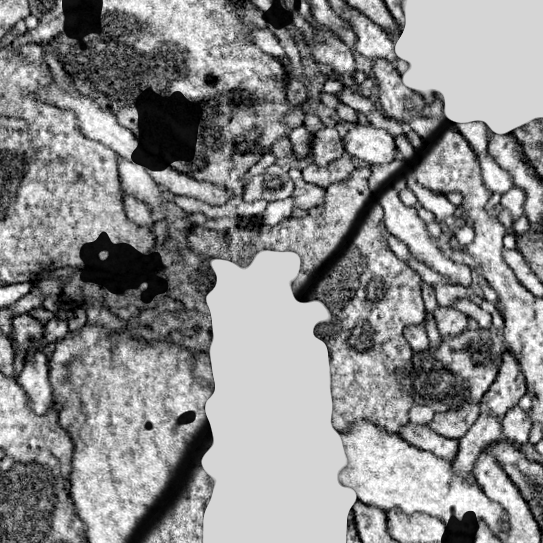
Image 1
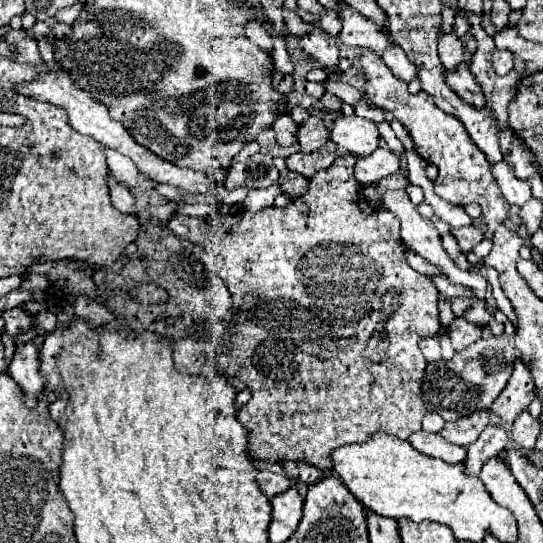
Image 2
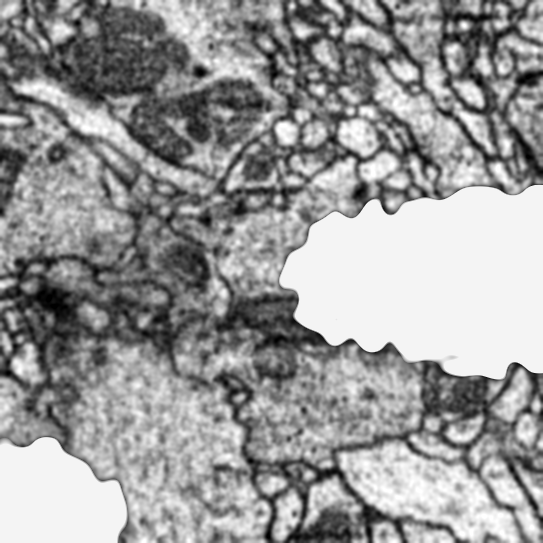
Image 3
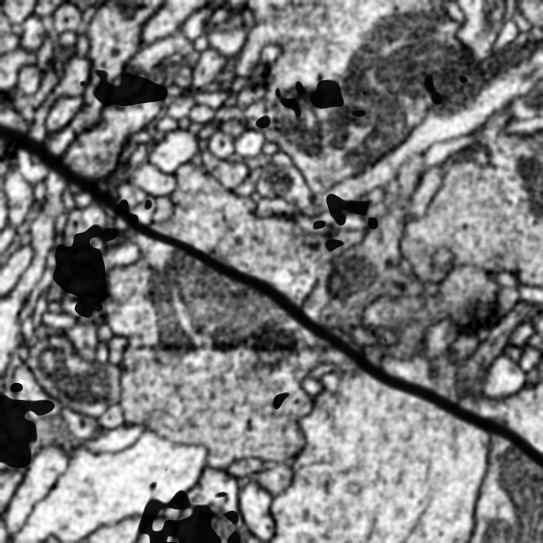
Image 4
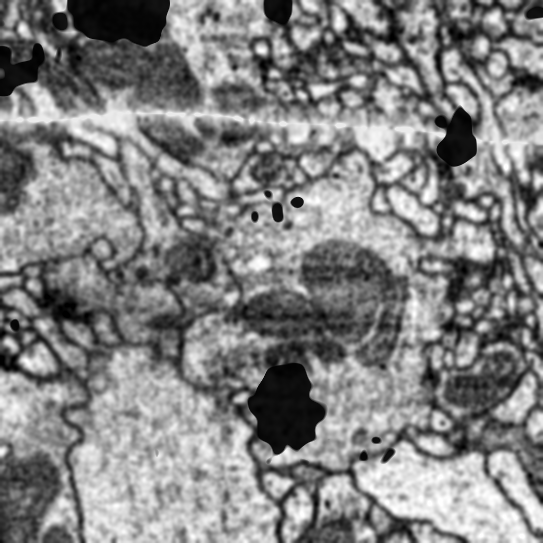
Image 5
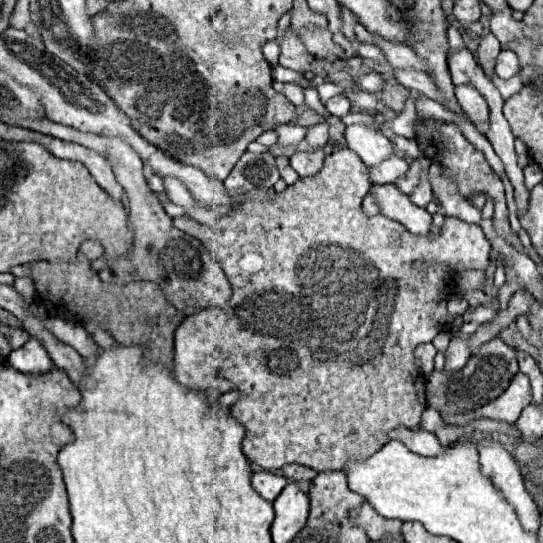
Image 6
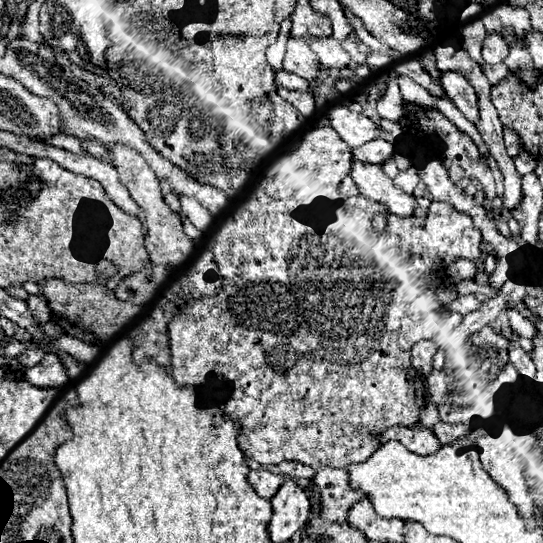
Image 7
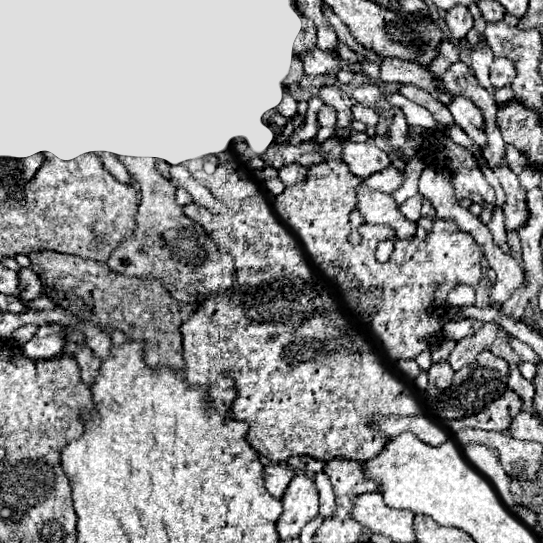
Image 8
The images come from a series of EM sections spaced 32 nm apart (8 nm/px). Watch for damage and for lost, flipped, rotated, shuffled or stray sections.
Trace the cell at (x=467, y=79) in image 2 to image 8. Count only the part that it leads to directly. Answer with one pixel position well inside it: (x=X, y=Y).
(x=467, y=115)

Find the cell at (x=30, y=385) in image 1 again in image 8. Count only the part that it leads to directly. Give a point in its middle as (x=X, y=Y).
(x=47, y=345)

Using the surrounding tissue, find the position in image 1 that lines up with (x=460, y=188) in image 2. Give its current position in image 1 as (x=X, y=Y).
(x=442, y=175)

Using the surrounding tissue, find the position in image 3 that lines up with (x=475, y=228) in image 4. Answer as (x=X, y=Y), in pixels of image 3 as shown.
(x=63, y=221)

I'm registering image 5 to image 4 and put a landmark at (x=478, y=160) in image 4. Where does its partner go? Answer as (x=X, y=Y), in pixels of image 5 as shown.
(x=69, y=155)

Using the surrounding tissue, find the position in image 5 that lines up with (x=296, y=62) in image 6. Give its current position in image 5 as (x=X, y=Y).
(x=288, y=62)

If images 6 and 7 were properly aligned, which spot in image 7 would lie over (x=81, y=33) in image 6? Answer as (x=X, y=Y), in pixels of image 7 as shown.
(x=91, y=44)

